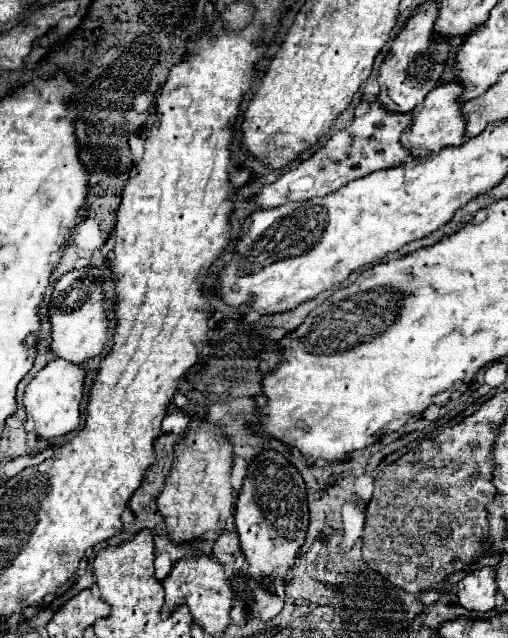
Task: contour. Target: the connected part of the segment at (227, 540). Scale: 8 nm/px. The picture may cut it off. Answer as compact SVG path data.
M222 532L214 544L214 558L232 574L244 570L244 556L240 554L236 532Z

